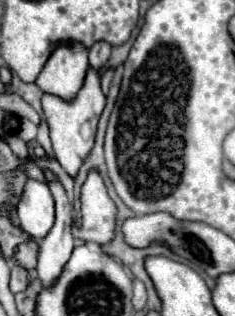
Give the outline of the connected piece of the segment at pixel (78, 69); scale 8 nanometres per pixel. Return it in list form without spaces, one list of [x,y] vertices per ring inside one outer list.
[[[61,42],[49,56],[35,82],[43,92],[71,100],[71,96],[75,96],[75,92],[83,86],[87,68],[87,48],[79,42]]]

